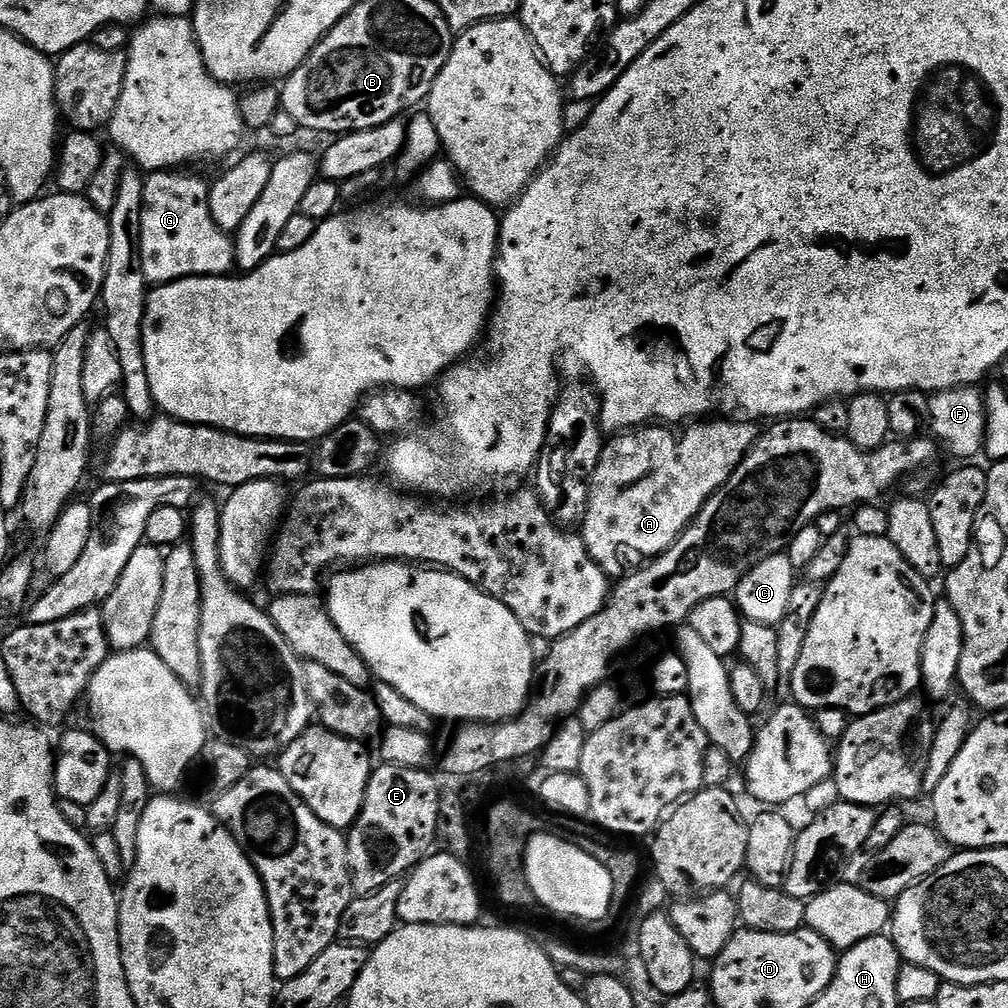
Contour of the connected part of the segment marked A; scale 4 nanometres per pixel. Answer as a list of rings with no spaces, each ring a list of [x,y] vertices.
[[[716,419],[688,426],[693,428],[685,427],[684,437],[676,444],[676,452],[669,456],[668,444],[656,426],[648,426],[631,434],[613,435],[603,445],[590,481],[590,499],[586,509],[589,522],[601,528],[602,539],[612,539],[620,548],[641,552],[644,558],[655,558],[688,529],[688,525],[704,509],[704,503],[731,478],[732,471],[739,466],[745,452],[758,439],[758,428],[752,424],[735,424],[732,420]]]

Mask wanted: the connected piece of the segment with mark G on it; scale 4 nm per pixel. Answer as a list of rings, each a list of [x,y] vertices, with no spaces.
[[[180,170],[154,172],[144,181],[140,261],[145,281],[152,286],[191,276],[227,276],[234,268],[233,237],[220,231],[208,210],[209,181],[182,173]]]

